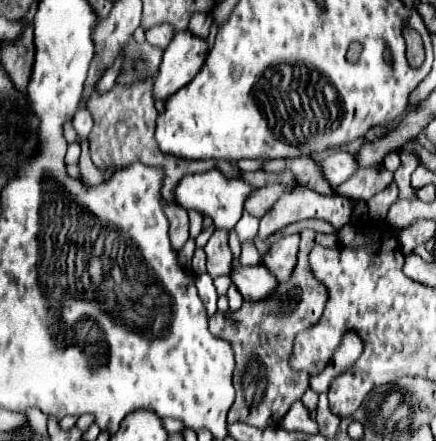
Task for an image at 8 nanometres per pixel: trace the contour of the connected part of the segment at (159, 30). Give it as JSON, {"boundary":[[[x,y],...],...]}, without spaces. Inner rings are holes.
{"boundary":[[[168,23],[152,27],[152,29],[146,31],[146,41],[152,43],[152,45],[156,45],[156,47],[162,47],[162,49],[168,47],[168,43],[172,41],[172,37],[174,37],[174,27],[170,27]]]}

